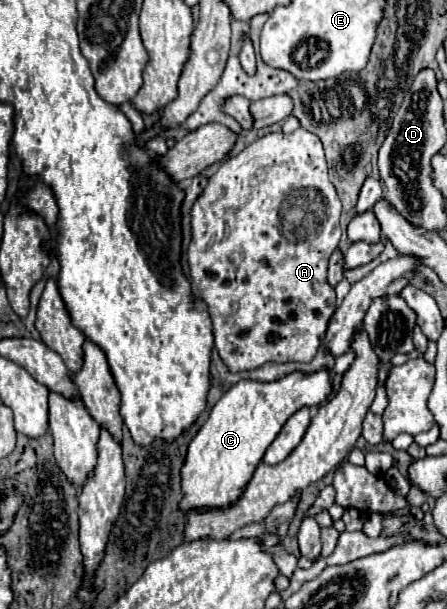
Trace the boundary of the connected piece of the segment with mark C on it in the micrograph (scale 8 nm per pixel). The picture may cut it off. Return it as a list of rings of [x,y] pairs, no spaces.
[[[317,371],[311,375],[293,373],[271,383],[241,379],[227,389],[187,447],[181,467],[183,515],[189,513],[189,509],[221,509],[221,505],[233,505],[285,421],[301,407],[321,405],[329,397],[331,385],[333,371]]]

